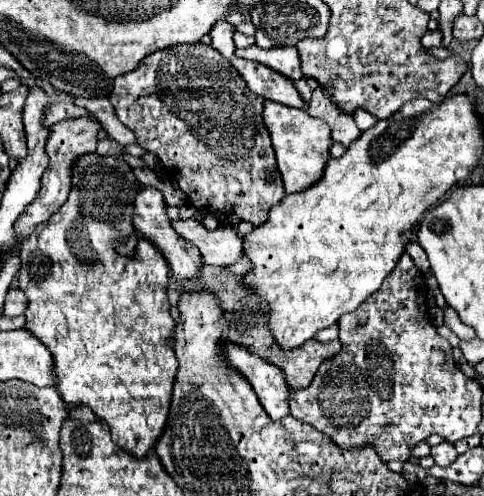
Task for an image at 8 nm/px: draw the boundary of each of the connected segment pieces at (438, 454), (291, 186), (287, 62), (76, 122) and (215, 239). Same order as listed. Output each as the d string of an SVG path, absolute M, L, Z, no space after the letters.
M441 442L439 446L431 448L431 456L437 466L451 466L455 462L455 458L459 456L455 446L449 442Z
M265 100L263 122L271 134L277 166L285 184L285 192L293 194L315 184L323 176L325 162L329 160L329 146L331 146L329 126L323 120L309 116L307 110L287 108L269 100Z
M257 44L249 46L249 48L237 48L235 56L245 58L245 60L255 60L261 62L285 76L289 76L291 80L299 80L301 78L301 66L299 66L299 54L293 46L287 48L269 48L269 50L261 50Z
M81 116L81 118L67 118L67 120L61 120L57 124L51 126L51 132L49 132L49 138L47 138L47 144L45 144L45 152L49 156L49 166L41 178L41 190L39 190L39 196L31 202L31 206L25 210L25 214L17 220L17 234L21 238L27 238L37 224L45 222L69 196L69 190L71 190L71 166L75 162L77 156L81 154L87 154L87 152L93 152L97 148L97 134L101 130L101 124L95 116Z
M175 220L175 230L195 244L203 256L203 264L211 266L231 266L245 256L245 242L235 232L233 226L221 226L217 230L207 230L201 222L189 220Z

